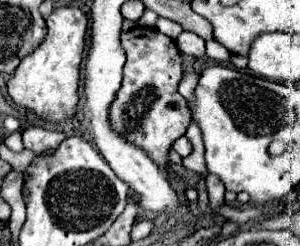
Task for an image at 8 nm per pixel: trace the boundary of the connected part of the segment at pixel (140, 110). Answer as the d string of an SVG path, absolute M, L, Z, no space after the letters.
M135 26L131 32L121 34L121 44L125 48L127 62L123 66L123 84L117 92L117 100L111 104L109 116L113 120L113 128L117 128L117 132L127 140L133 140L133 144L141 146L161 166L161 170L169 170L169 148L185 134L191 122L187 102L177 92L177 84L183 78L183 58L175 42L155 28Z

